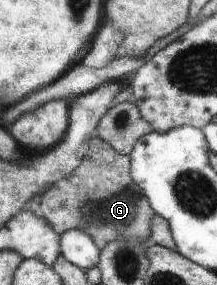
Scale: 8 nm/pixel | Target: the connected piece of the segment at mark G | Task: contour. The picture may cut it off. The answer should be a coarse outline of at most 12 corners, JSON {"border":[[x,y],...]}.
{"border":[[92,136],[87,157],[42,194],[60,235],[96,247],[147,239],[156,215],[131,159]]}

